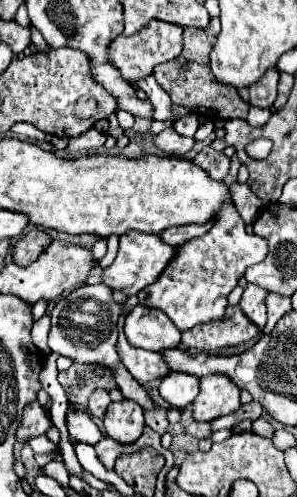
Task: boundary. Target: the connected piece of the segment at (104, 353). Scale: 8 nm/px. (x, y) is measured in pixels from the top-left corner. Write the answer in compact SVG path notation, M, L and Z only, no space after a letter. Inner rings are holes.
M83 285L77 287L71 293L65 293L61 299L51 309L51 333L49 333L49 349L73 359L75 363L85 363L85 365L103 365L115 379L117 389L123 393L125 399L137 401L145 411L155 411L157 403L153 397L147 393L147 389L141 383L135 383L133 377L129 377L125 365L121 365L121 359L117 355L117 321L121 313L129 313L137 305L137 297L129 297L125 305L119 305L113 301L113 291L103 285ZM77 309L77 311L73 311Z

